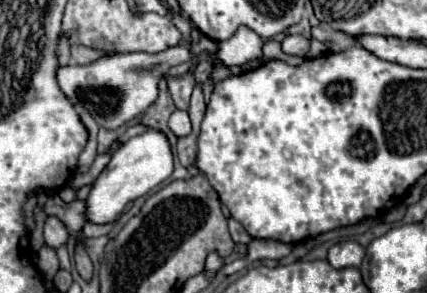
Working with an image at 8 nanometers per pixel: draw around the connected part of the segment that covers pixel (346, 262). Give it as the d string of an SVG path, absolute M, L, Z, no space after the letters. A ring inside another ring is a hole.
M343 241L329 249L327 261L335 269L343 269L343 267L359 267L363 257L365 257L365 249L357 241Z

